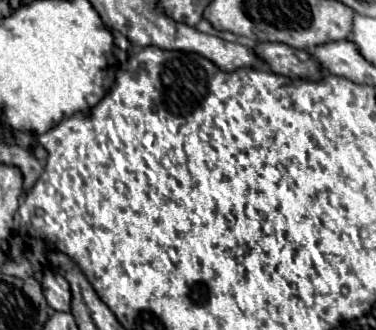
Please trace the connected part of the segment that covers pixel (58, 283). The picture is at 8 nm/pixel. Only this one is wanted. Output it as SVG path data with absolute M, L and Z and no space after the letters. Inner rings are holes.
M48 270L44 274L42 288L44 288L44 296L48 300L48 306L52 306L58 312L70 312L72 292L70 292L70 284L66 282L66 278L62 274Z

